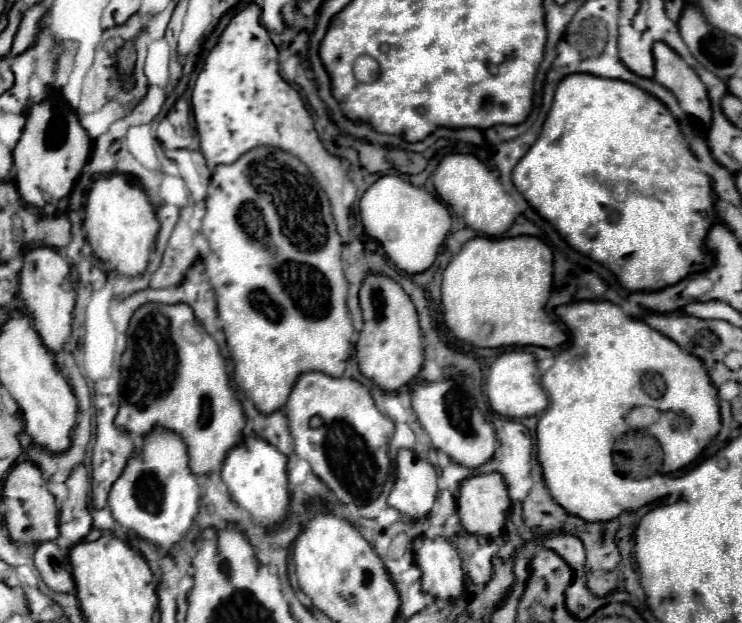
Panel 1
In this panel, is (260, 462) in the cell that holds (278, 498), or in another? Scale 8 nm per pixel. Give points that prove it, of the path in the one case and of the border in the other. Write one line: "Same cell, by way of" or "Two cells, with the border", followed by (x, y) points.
Same cell, by way of (276, 490), (248, 476)

